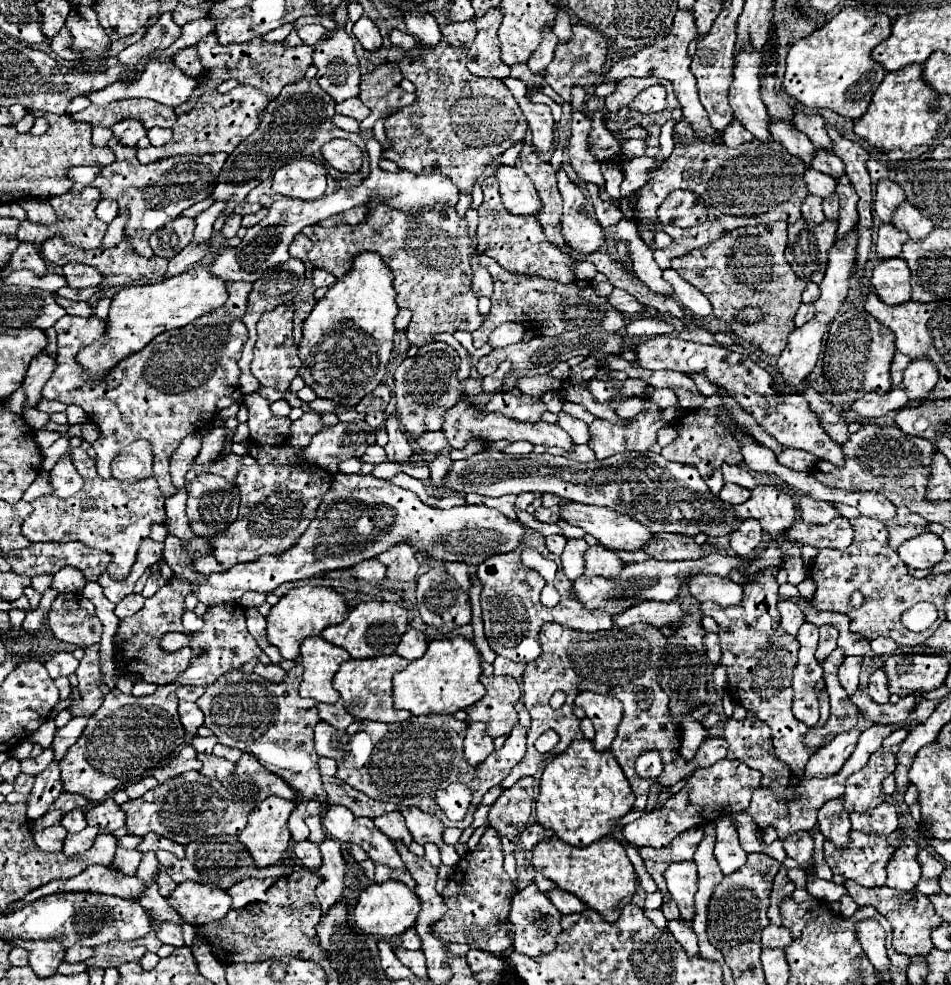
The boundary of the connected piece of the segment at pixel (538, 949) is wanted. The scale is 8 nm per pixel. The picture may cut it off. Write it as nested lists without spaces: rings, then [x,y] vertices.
[[[531,882],[527,888],[519,890],[513,896],[509,922],[515,926],[515,938],[513,938],[515,952],[525,954],[529,958],[539,958],[541,954],[557,948],[557,936],[563,930],[561,928],[561,912],[553,906],[553,902],[549,902],[545,892],[541,892],[535,882]]]

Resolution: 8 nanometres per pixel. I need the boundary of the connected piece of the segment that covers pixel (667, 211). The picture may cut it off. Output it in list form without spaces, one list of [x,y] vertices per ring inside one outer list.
[[[671,192],[659,206],[657,216],[663,224],[691,228],[707,220],[707,208],[695,192]]]

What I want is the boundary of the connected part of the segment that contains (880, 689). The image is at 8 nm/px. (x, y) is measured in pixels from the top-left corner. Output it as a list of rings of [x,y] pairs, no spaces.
[[[877,668],[871,678],[869,678],[869,688],[867,694],[879,702],[879,704],[887,704],[889,702],[889,690],[887,690],[887,674],[883,672],[883,668]]]

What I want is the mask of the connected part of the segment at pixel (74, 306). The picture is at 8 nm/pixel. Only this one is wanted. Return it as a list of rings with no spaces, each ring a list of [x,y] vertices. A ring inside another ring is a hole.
[[[53,292],[53,298],[55,298],[56,302],[67,310],[67,314],[71,314],[71,316],[83,316],[83,318],[87,318],[87,316],[91,316],[91,306],[87,304],[87,302],[73,302],[73,300],[65,299],[57,292]]]

